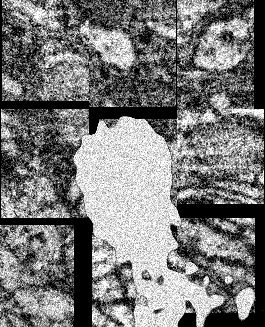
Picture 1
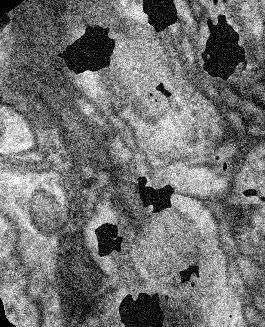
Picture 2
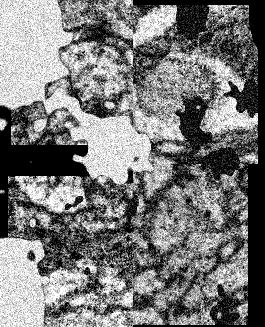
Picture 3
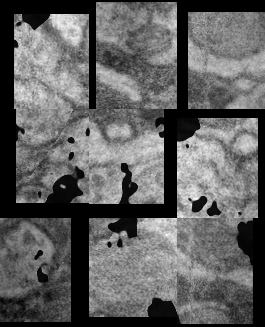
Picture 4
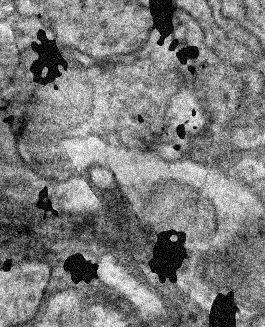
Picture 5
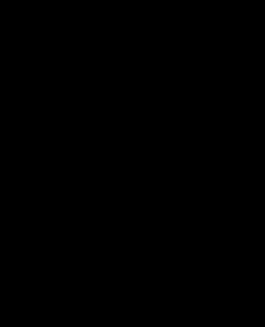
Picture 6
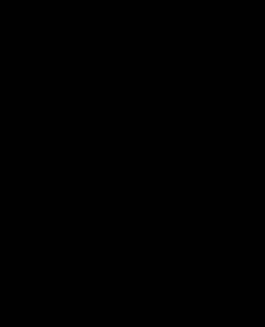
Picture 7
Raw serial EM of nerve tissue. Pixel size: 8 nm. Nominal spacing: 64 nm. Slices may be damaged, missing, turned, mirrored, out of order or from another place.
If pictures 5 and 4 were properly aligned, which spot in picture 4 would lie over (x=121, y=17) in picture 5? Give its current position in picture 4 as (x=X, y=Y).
(x=88, y=154)

